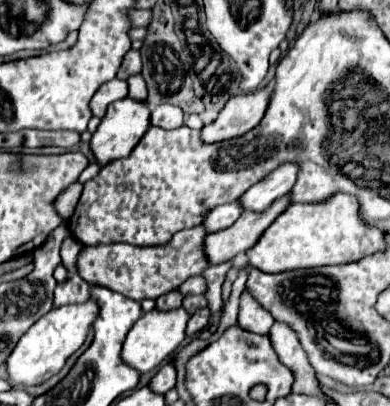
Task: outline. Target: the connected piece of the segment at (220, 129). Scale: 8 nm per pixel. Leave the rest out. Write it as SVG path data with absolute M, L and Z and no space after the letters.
M265 86L257 92L239 94L231 98L225 104L225 108L219 112L219 118L201 128L201 140L205 144L223 142L223 140L243 136L245 132L255 128L267 110L269 94L271 88Z

